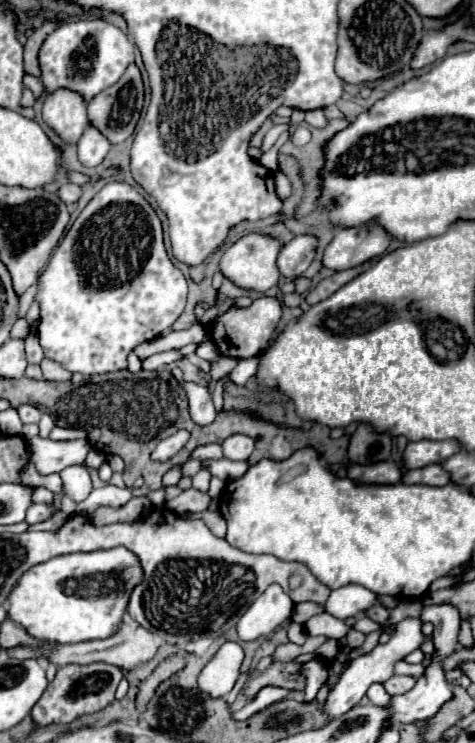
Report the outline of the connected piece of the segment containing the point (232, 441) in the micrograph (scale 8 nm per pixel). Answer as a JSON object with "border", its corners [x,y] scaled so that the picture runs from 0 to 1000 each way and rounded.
{"border":[[[488,584],[467,595],[472,616],[480,619],[522,619],[535,606],[535,590],[518,584]]]}

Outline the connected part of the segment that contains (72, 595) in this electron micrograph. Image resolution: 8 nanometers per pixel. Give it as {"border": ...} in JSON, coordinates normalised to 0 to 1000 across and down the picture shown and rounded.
{"border":[[[265,738],[131,746],[67,762],[38,778],[13,808],[17,832],[63,856],[97,864],[156,867],[227,859],[248,848],[274,794],[291,786],[291,778],[299,778],[291,751]]]}

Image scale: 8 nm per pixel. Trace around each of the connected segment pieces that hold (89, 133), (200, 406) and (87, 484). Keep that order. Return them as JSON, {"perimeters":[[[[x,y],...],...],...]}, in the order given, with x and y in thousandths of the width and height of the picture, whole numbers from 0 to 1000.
{"perimeters":[[[[185,167],[173,186],[164,188],[164,213],[177,223],[206,223],[219,215],[219,210],[227,207],[232,197],[236,194],[206,172]]],[[[387,514],[383,517],[396,541],[400,541],[400,560],[413,571],[442,571],[455,563],[455,549],[446,541],[446,530],[438,520],[413,517],[413,514]]],[[[160,624],[160,627],[143,627],[126,635],[131,649],[135,649],[135,659],[139,665],[160,673],[173,676],[189,659],[194,659],[194,649],[189,649],[189,638],[185,630],[177,624]]]]}

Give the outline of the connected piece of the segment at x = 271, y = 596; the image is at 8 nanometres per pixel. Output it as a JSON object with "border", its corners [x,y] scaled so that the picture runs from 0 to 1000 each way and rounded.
{"border":[[[568,786],[501,834],[501,856],[509,861],[564,856],[602,834],[611,834],[615,824],[619,810],[611,808],[611,802],[585,786]]]}

